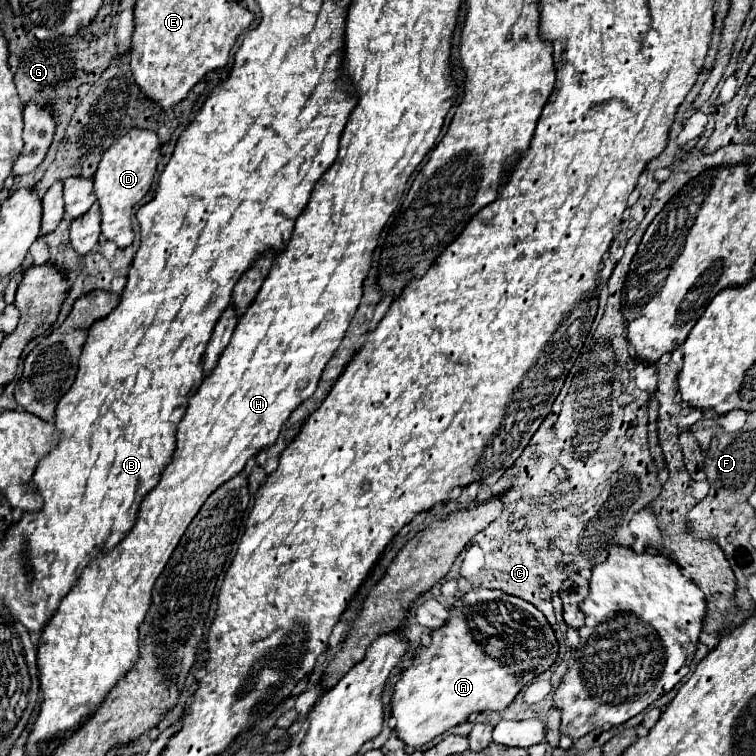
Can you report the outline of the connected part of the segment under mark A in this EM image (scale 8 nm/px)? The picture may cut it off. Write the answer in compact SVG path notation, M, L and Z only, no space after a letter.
M474 588L464 594L464 602L452 608L450 618L444 626L434 630L432 642L414 656L412 666L408 666L394 686L392 694L392 716L396 718L396 734L406 746L424 746L438 738L442 732L466 722L472 714L484 710L504 710L516 694L534 680L534 676L544 674L558 656L558 640L550 628L544 614L522 598L504 594L500 590Z

